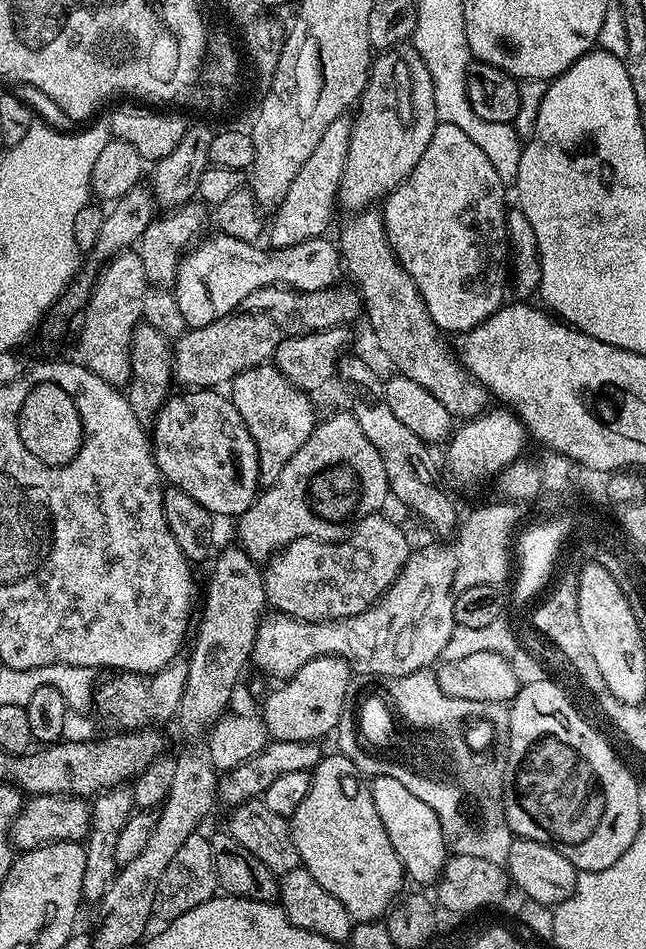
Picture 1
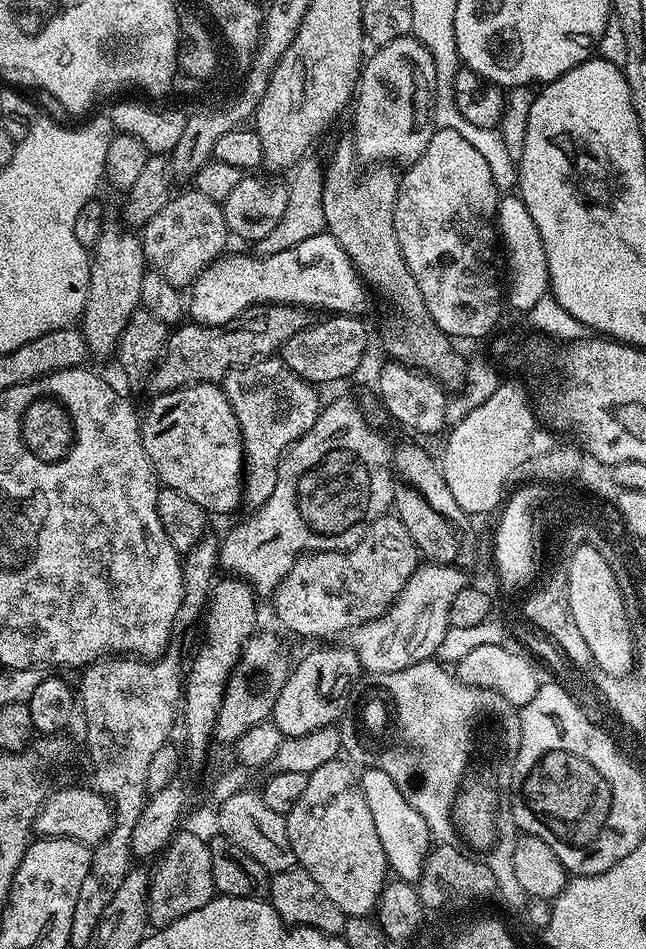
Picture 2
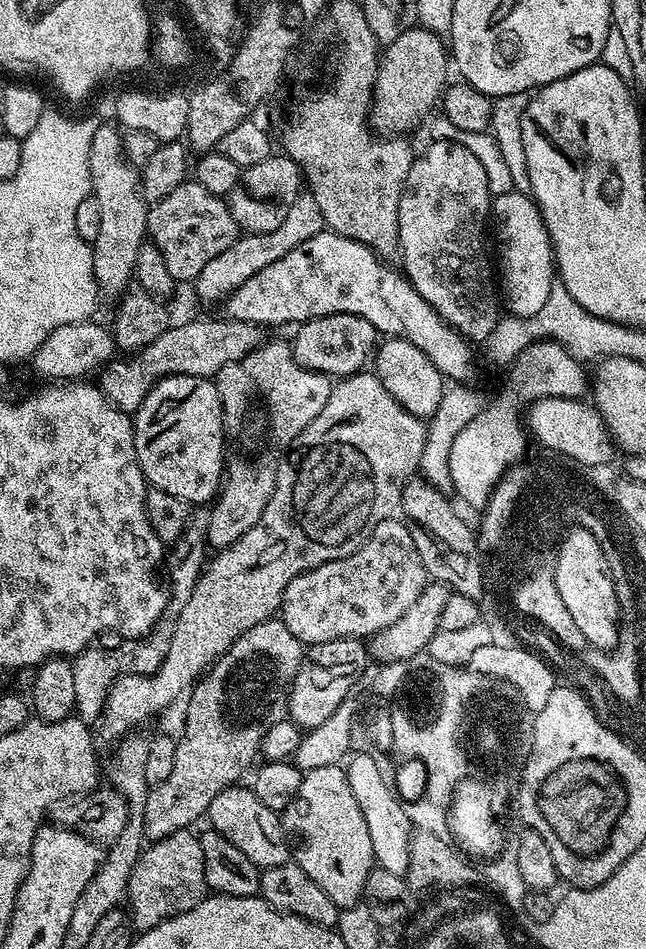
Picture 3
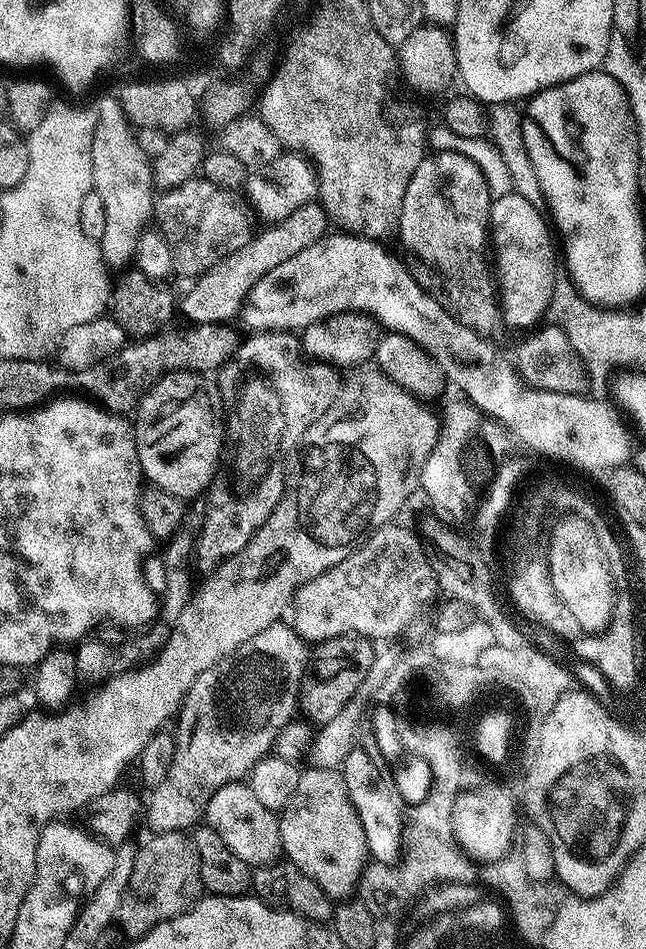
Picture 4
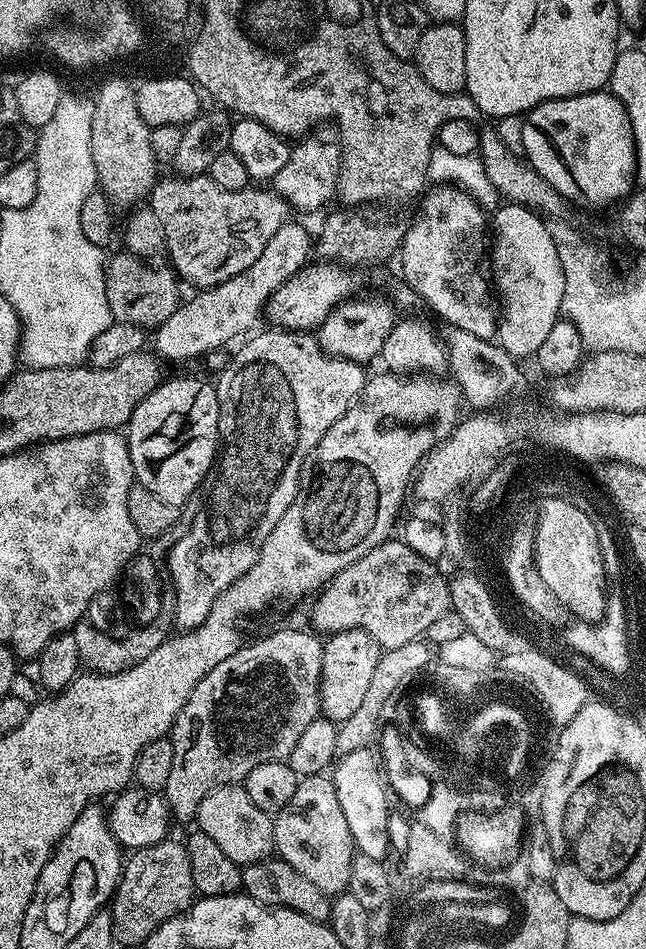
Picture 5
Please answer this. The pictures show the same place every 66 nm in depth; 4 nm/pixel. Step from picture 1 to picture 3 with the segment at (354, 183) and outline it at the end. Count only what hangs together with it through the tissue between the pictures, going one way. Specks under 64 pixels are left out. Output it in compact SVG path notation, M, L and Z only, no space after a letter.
M417 26L406 30L406 34L398 34L398 38L383 49L370 109L370 124L377 133L396 138L414 131L429 119L431 108L435 104L437 107L449 79L448 68L450 72L450 56L445 41L443 44L440 40L443 39L429 28Z

